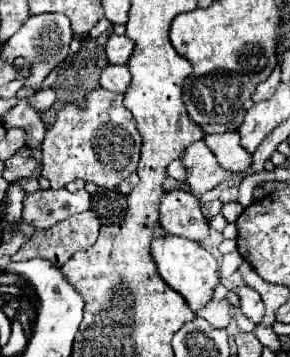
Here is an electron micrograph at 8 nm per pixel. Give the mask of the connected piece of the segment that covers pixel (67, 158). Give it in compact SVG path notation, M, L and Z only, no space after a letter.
M100 87L88 93L86 107L68 103L58 111L56 123L42 143L42 177L50 181L52 189L64 189L74 179L114 189L136 171L140 145L142 139L136 129L136 121L124 107L122 95Z

